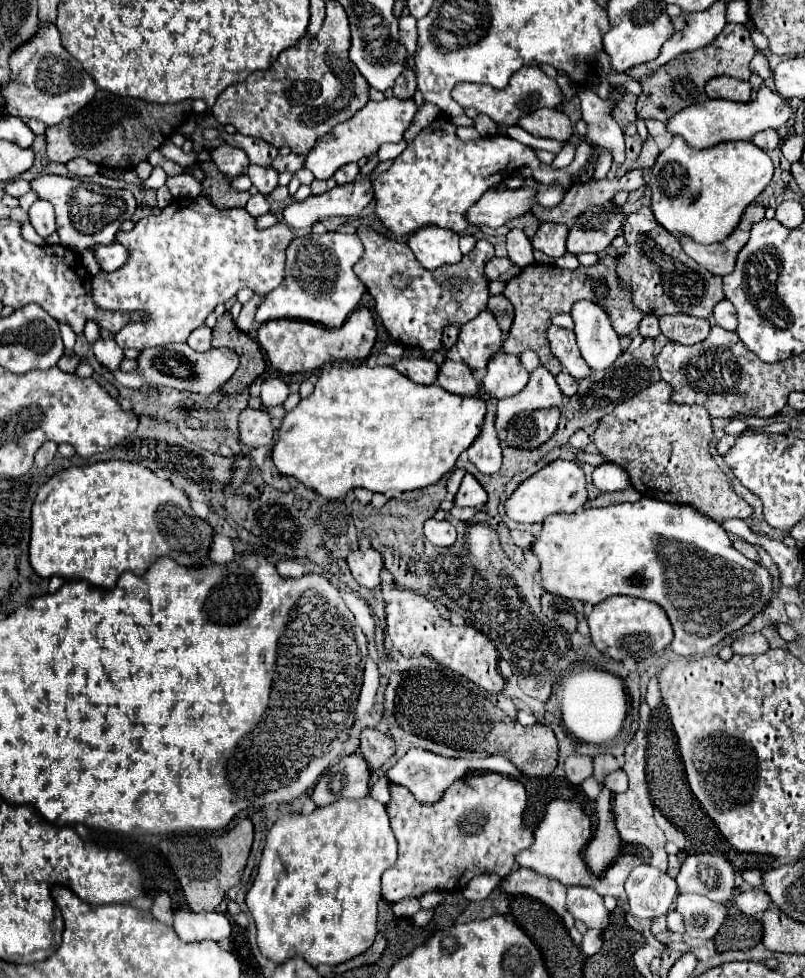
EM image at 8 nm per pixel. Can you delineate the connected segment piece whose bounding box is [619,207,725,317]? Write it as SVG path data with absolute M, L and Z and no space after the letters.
M641 207L627 217L623 235L629 249L619 257L619 273L623 283L633 287L635 307L643 309L643 313L653 313L657 317L671 313L709 317L713 307L723 301L721 277L689 259L677 237L657 223L649 207Z

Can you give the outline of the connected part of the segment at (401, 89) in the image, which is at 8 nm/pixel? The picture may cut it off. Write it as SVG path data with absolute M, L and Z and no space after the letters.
M405 65L401 75L397 77L397 81L393 85L393 93L395 93L395 97L401 97L401 99L413 97L413 93L415 93L415 73L409 65Z

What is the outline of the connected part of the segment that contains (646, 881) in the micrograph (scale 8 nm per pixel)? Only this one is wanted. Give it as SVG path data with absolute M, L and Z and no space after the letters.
M651 865L635 867L627 877L625 891L631 913L639 919L657 919L665 915L677 895L675 881Z

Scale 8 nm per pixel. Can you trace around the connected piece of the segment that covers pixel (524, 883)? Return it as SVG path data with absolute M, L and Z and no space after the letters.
M517 867L503 883L503 891L511 895L529 895L533 899L539 899L549 905L559 917L563 917L563 913L567 911L565 889L567 887L563 887L559 881L549 879L529 867Z

